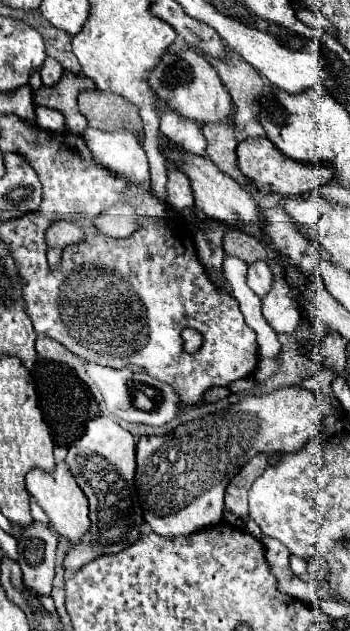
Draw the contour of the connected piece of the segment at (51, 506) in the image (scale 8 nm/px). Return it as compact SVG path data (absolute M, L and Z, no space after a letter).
M59 462L57 468L55 468L55 472L51 472L51 474L35 468L35 470L31 470L27 474L25 484L27 484L29 494L45 510L45 514L47 514L53 530L57 534L61 534L63 538L71 540L71 542L79 542L79 538L89 530L89 510L87 510L87 498L79 490L79 486L77 486L73 474L69 472L69 468L63 462Z

